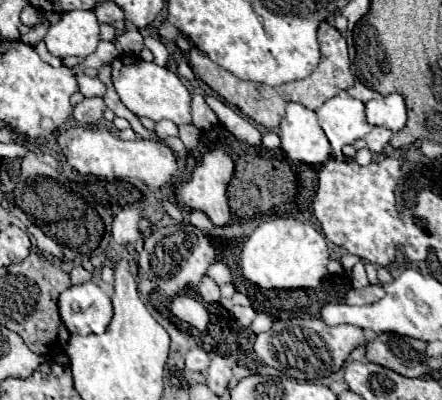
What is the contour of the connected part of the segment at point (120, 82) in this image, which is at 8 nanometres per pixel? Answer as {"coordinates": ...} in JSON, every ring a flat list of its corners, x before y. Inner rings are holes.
{"coordinates":[[119,56,111,64,113,68,113,86,121,102,137,116,147,116,153,122,171,120,175,124,191,122,191,92,179,80,179,76,167,68,157,66,155,62,145,62,133,56]]}

